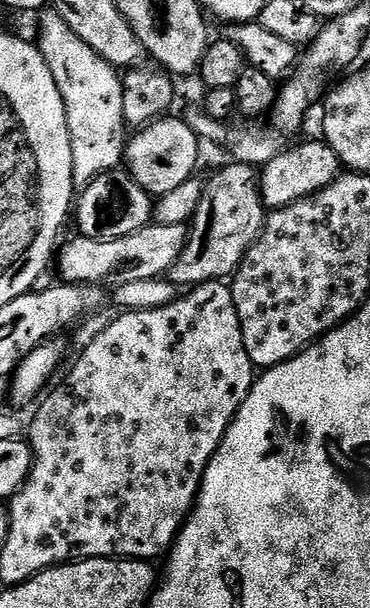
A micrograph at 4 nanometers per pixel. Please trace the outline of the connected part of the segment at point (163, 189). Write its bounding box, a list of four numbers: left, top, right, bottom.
[126,118,200,198]

